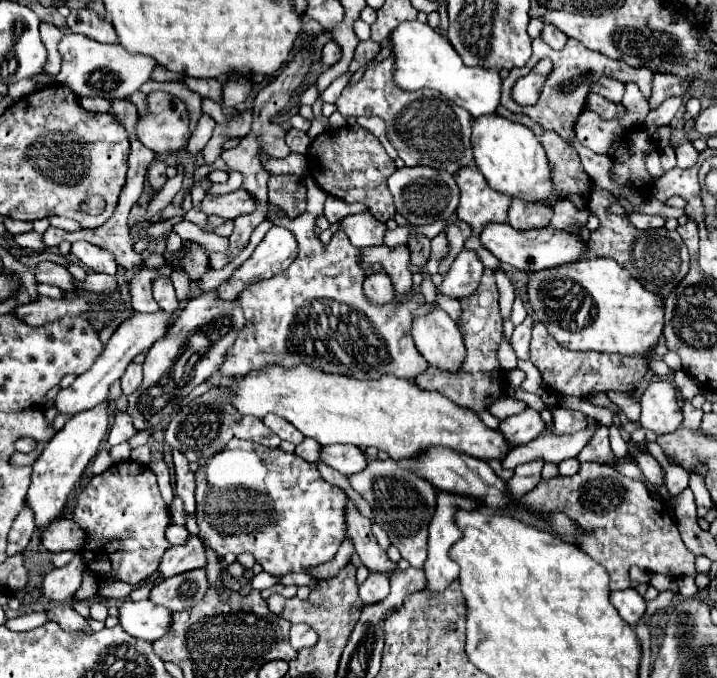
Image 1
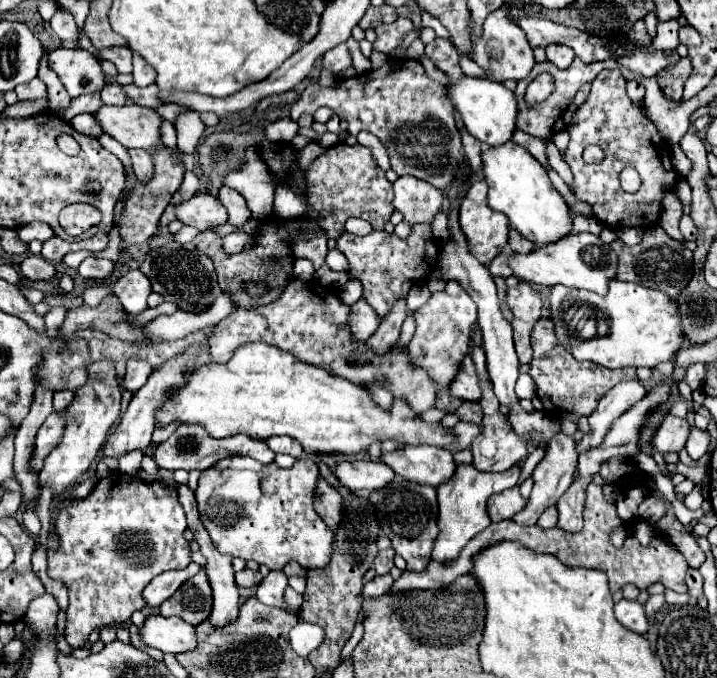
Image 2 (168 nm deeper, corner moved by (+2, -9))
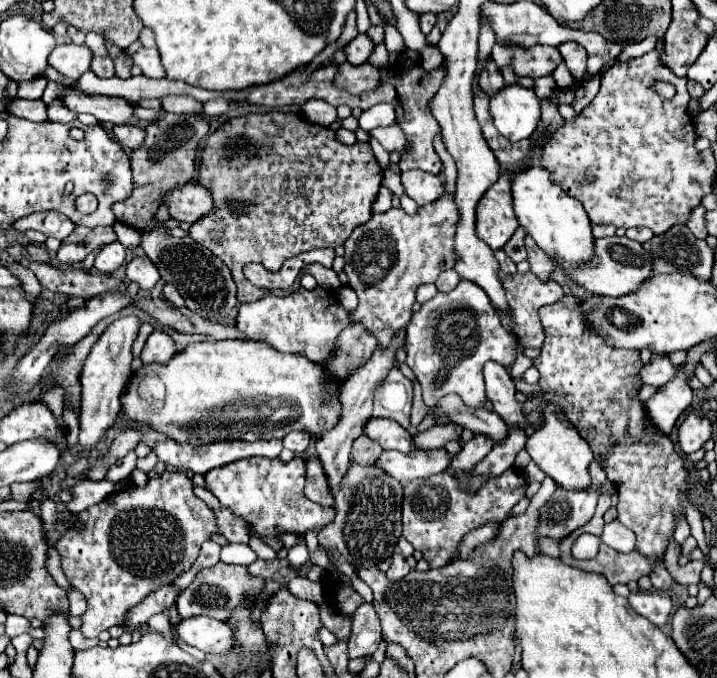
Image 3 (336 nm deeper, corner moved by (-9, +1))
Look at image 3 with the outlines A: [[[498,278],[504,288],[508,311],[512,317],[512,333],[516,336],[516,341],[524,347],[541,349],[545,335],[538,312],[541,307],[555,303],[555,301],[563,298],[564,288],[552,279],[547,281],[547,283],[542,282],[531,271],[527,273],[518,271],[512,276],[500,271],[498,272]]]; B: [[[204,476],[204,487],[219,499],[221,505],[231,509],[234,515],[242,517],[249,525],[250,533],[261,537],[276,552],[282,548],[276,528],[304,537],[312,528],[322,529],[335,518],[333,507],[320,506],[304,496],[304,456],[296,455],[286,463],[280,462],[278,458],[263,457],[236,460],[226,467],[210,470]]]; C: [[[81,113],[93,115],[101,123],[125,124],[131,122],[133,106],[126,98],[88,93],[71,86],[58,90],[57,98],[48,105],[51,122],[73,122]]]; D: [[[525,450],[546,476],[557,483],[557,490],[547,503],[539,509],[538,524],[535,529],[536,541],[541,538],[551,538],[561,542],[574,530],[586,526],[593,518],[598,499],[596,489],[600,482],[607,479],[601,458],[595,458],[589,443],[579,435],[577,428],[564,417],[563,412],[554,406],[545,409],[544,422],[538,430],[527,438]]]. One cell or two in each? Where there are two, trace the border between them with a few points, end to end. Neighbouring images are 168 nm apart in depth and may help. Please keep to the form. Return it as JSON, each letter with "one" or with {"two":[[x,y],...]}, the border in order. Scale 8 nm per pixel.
{"A":"one","B":"one","C":{"two":[[58,98],[64,106],[76,114]]},"D":{"two":[[594,457],[589,464],[592,482],[586,490],[558,488]]}}

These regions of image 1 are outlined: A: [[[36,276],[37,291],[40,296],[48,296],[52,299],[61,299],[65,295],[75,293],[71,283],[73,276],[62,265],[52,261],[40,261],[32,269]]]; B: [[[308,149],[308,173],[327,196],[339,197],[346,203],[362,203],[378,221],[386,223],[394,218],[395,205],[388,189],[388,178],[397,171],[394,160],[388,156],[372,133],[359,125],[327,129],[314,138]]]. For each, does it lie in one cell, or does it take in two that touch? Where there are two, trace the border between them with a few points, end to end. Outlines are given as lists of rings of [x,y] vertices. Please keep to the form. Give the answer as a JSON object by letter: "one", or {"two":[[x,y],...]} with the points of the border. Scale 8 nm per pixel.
{"A":{"two":[[37,284],[43,282],[57,286],[66,294]]},"B":"one"}

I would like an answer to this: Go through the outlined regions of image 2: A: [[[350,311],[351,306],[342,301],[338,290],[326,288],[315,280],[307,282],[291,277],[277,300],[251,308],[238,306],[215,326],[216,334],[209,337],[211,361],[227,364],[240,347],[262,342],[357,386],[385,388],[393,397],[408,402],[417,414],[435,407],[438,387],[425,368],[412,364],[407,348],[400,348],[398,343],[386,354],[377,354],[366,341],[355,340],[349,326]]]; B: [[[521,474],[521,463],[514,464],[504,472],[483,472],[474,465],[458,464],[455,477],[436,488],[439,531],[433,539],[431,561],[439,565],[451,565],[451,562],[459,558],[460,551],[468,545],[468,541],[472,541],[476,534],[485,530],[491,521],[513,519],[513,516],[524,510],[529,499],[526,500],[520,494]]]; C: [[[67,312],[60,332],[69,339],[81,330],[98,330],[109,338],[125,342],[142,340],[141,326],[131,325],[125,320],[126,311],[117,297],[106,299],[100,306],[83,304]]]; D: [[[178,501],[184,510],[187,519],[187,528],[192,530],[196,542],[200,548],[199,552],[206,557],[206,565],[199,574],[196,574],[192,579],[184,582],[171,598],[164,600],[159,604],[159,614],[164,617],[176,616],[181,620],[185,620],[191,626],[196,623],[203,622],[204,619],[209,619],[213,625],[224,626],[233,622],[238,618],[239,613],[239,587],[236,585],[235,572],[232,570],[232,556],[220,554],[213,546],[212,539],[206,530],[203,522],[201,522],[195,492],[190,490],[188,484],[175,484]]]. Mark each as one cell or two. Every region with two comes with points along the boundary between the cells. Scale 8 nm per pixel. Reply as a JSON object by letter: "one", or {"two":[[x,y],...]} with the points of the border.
{"A":"one","B":{"two":[[518,485],[507,487],[496,493],[486,503],[487,514],[491,520]]},"C":"one","D":{"two":[[203,569],[208,580],[212,598],[210,611],[207,615],[208,618]]}}

